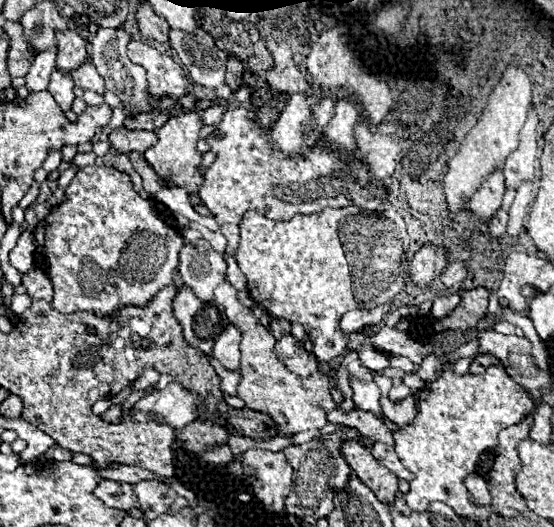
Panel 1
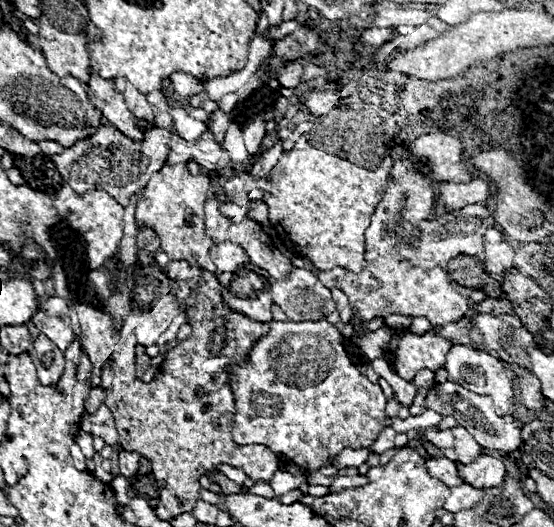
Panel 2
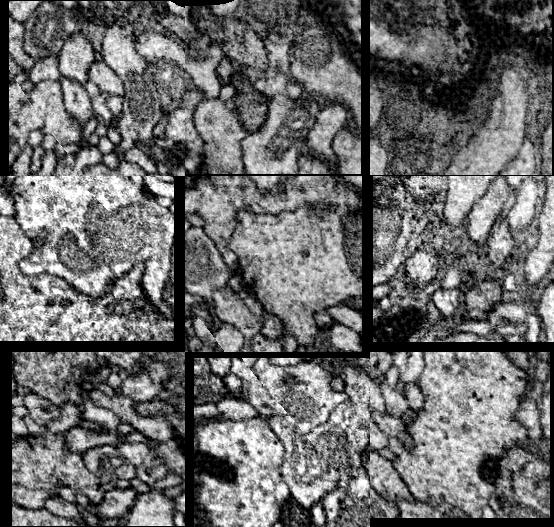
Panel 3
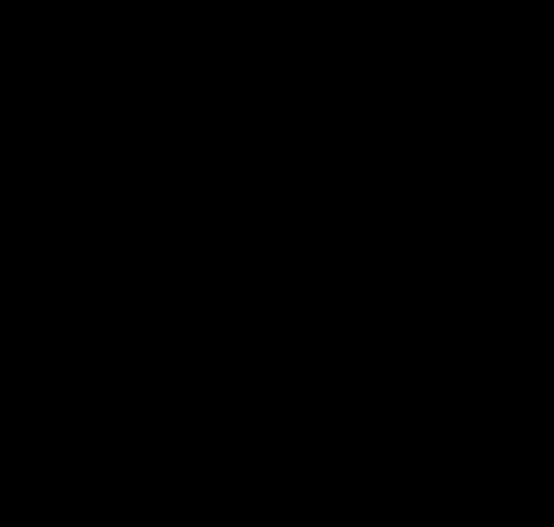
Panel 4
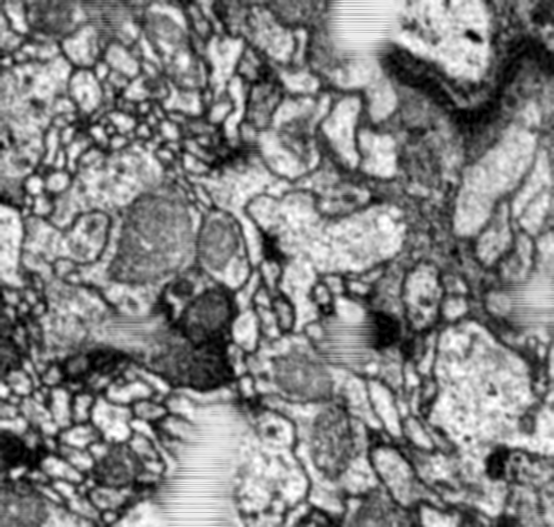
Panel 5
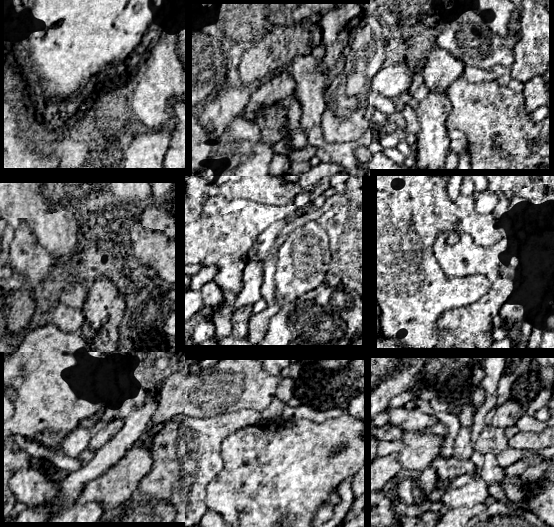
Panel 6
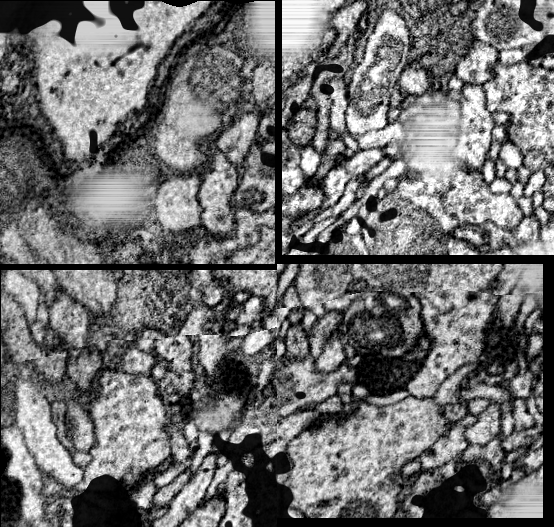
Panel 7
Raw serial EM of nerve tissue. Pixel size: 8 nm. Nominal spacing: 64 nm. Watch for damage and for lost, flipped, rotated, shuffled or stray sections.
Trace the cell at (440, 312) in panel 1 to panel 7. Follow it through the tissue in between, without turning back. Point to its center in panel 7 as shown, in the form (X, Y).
(137, 363)

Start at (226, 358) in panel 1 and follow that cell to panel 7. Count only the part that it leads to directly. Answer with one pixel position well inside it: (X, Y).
(333, 356)

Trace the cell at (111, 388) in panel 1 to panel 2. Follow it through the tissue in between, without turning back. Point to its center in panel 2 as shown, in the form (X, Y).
(181, 421)

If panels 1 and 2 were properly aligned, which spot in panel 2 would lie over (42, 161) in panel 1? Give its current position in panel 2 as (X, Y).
(378, 478)

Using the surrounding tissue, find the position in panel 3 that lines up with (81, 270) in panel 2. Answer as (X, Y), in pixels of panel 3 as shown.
(202, 455)

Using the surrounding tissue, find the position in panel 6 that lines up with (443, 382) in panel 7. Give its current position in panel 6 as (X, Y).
(389, 403)

